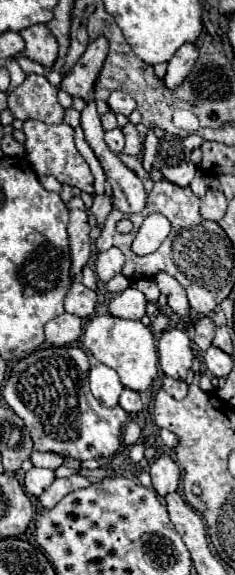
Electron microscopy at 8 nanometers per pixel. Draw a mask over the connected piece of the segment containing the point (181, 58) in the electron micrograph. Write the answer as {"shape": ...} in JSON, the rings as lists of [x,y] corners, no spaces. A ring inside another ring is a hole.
{"shape":[[[184,44],[168,62],[168,72],[164,76],[164,84],[168,86],[168,90],[174,90],[176,86],[180,86],[180,82],[184,82],[184,78],[188,78],[188,74],[192,72],[192,66],[196,64],[198,58],[198,50],[194,44]]]}

